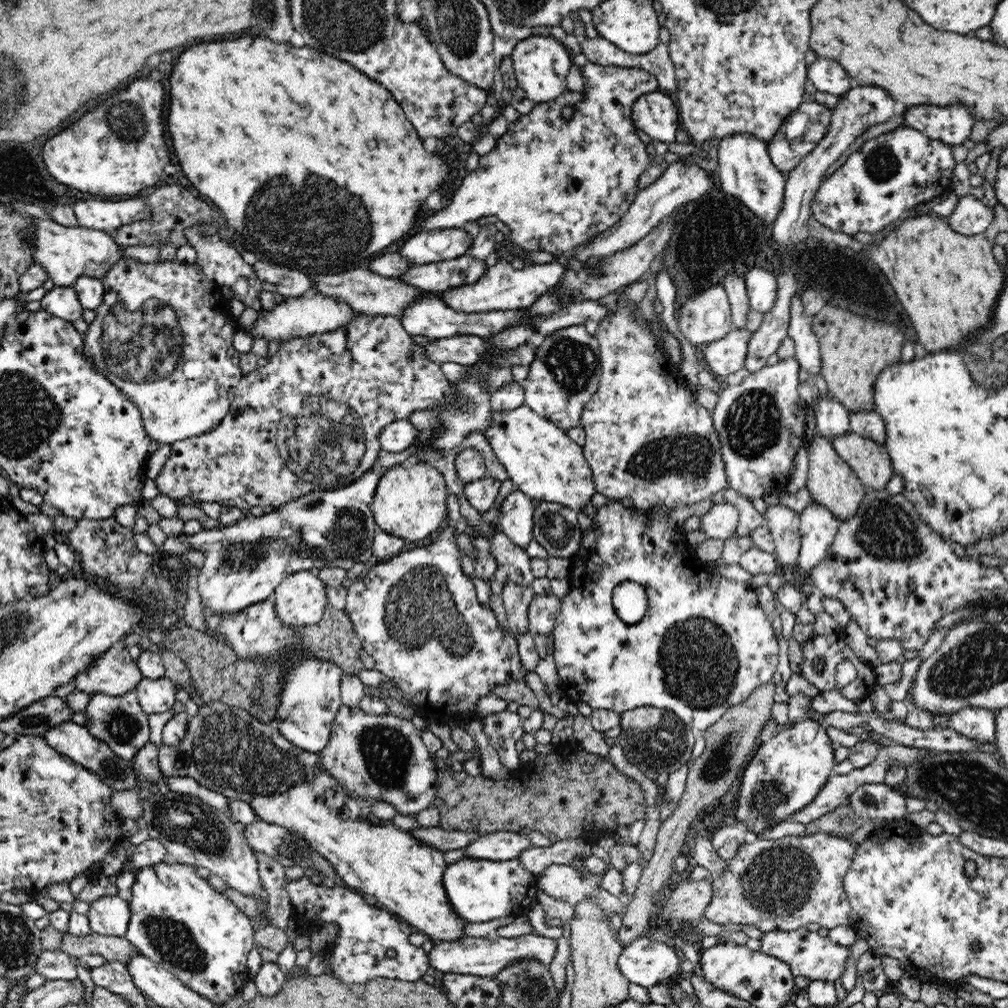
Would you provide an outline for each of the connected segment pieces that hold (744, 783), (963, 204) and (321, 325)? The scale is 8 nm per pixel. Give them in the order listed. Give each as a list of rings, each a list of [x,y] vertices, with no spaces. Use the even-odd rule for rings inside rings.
[[[805,719],[801,723],[796,722],[770,739],[759,741],[757,749],[741,775],[734,818],[746,826],[746,831],[759,836],[808,806],[823,789],[825,782],[828,782],[834,774],[832,768],[836,763],[834,760],[835,746],[826,734],[826,730],[810,719]]]
[[[972,195],[959,198],[958,208],[947,219],[949,225],[960,234],[978,234],[984,232],[994,220],[993,208],[982,204],[980,199]]]
[[[316,293],[313,298],[287,297],[282,304],[276,305],[270,312],[262,311],[254,328],[249,330],[249,333],[254,337],[260,336],[264,340],[270,341],[277,338],[280,342],[284,342],[284,340],[290,340],[290,338],[296,338],[296,336],[312,336],[314,333],[338,330],[348,320],[352,320],[355,313],[346,303],[334,301],[334,298],[324,297],[320,293]]]

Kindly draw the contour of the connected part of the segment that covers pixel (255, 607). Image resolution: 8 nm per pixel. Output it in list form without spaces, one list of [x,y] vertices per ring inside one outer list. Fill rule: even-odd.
[[[271,596],[262,602],[257,602],[240,610],[240,612],[232,612],[232,614],[216,614],[212,612],[205,604],[202,604],[202,612],[204,616],[204,622],[206,626],[206,632],[208,636],[214,637],[218,642],[222,642],[232,647],[232,651],[236,657],[240,660],[252,660],[252,661],[269,661],[278,662],[282,667],[282,691],[280,694],[280,704],[276,706],[276,712],[274,712],[274,720],[276,720],[276,726],[278,730],[284,735],[292,744],[295,744],[302,750],[308,752],[319,753],[330,740],[330,733],[332,725],[336,720],[336,715],[342,706],[341,701],[341,682],[343,677],[343,670],[334,662],[318,658],[309,652],[305,652],[303,648],[299,648],[301,643],[301,627],[290,626],[284,624],[280,617],[277,615],[274,597]],[[296,708],[296,720],[288,720],[290,712]]]

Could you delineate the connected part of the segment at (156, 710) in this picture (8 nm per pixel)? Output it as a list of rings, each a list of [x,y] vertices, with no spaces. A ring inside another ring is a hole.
[[[142,676],[135,692],[140,708],[148,714],[160,714],[174,707],[176,692],[173,682],[166,676],[146,678]]]

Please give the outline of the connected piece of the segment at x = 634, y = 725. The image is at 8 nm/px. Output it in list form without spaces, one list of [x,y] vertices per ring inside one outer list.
[[[638,706],[620,714],[622,732],[618,736],[625,758],[643,773],[672,774],[692,761],[692,754],[699,744],[694,738],[692,727],[688,726],[675,712],[654,706]]]

